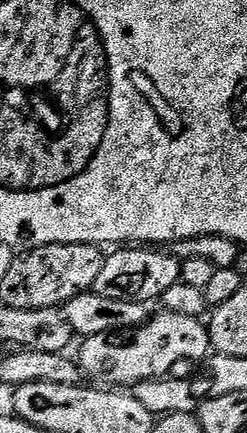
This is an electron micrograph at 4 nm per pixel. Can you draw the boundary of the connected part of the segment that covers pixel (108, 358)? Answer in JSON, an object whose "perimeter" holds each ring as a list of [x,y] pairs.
{"perimeter":[[[164,311],[153,319],[148,319],[133,335],[124,335],[112,343],[109,333],[94,333],[83,340],[78,362],[87,376],[105,379],[108,385],[135,385],[146,379],[167,376],[179,363],[187,359],[204,361],[213,350],[208,327],[200,319],[187,315],[184,311]]]}

